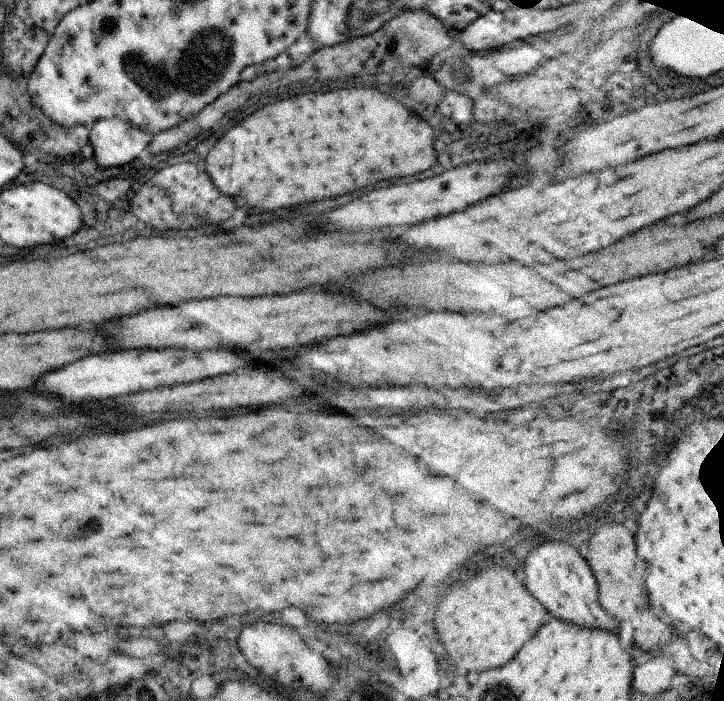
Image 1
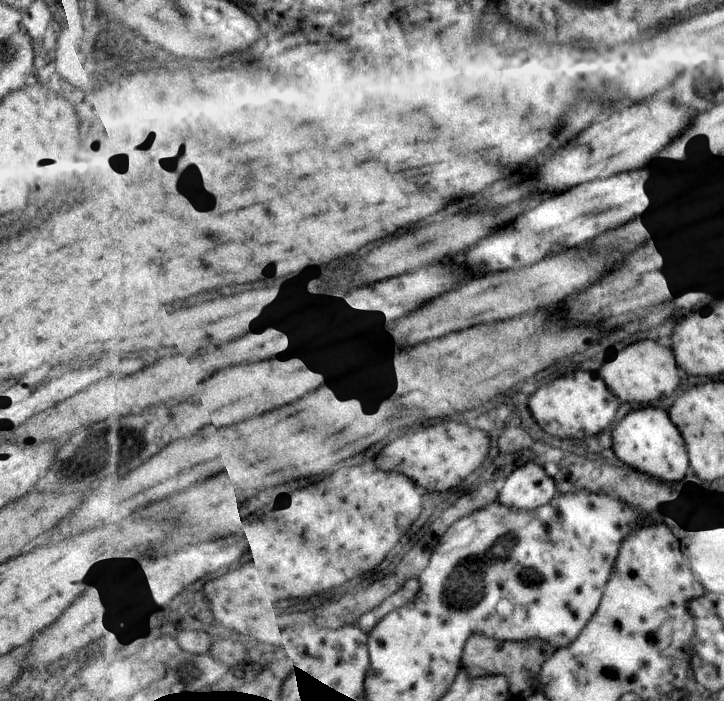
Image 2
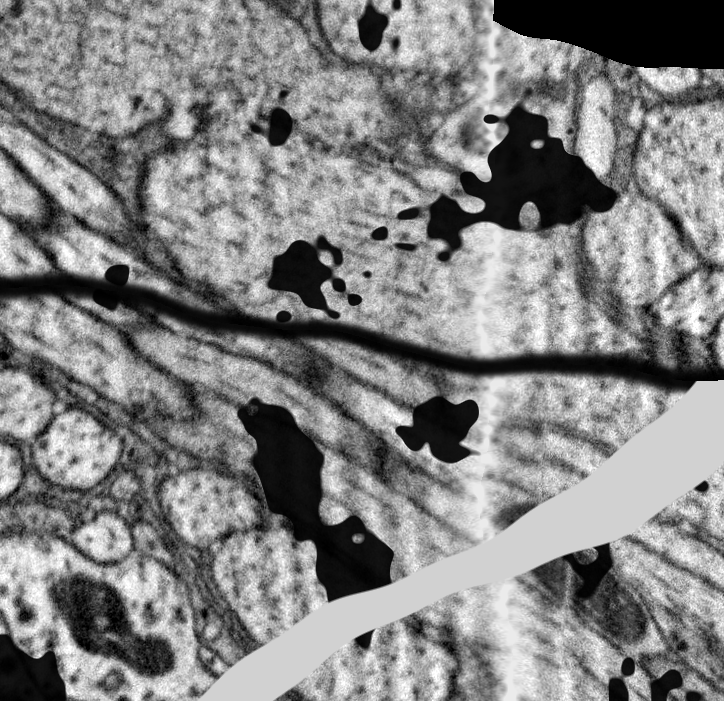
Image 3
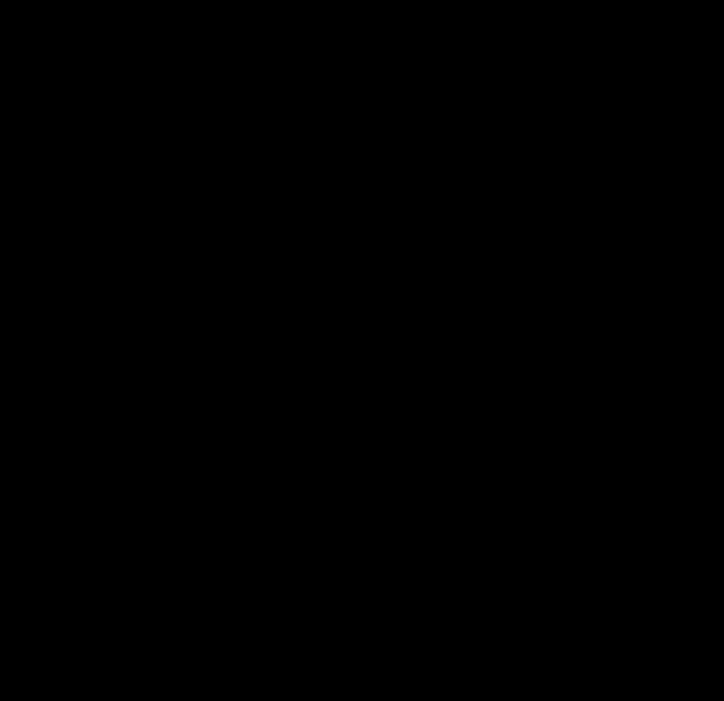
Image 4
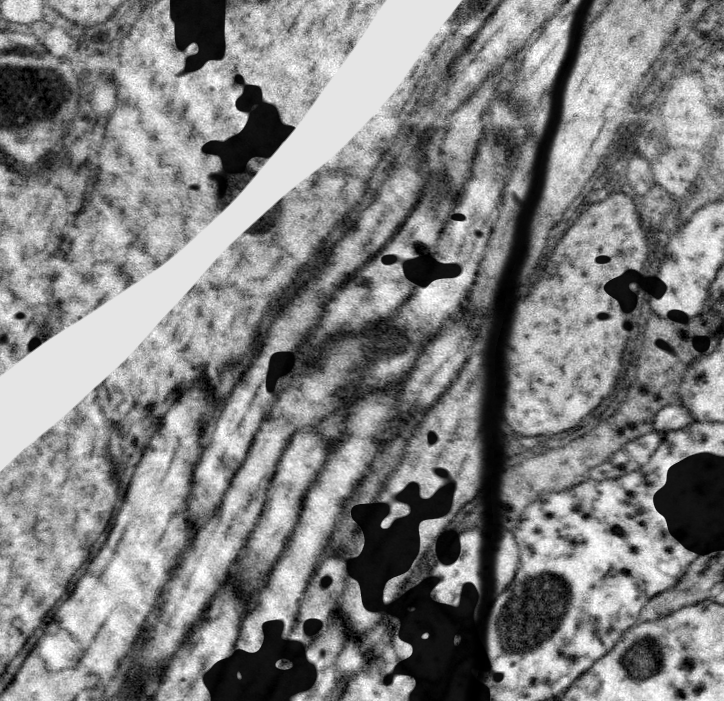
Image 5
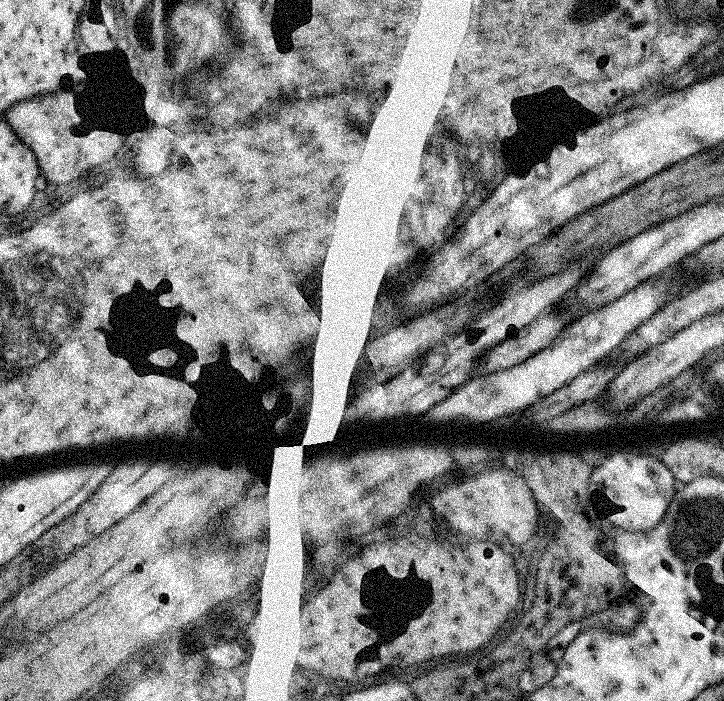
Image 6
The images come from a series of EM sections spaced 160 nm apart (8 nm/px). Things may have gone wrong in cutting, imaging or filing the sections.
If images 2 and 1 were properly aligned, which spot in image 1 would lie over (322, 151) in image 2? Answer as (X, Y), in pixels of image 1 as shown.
(231, 519)

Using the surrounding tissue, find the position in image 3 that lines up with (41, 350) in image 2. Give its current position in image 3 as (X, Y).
(620, 420)

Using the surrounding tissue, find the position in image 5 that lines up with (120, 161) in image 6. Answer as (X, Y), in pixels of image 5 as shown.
(119, 10)

